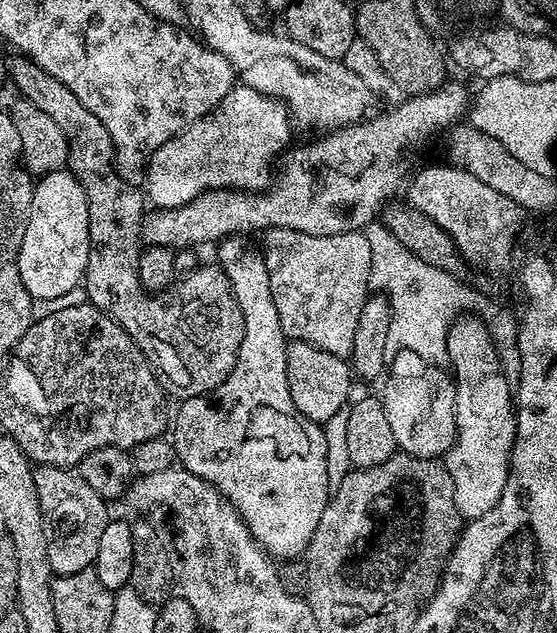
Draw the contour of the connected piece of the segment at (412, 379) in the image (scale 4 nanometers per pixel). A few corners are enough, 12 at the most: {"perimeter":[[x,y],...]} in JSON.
{"perimeter":[[403,348],[382,399],[403,455],[434,460],[456,440],[456,385]]}

